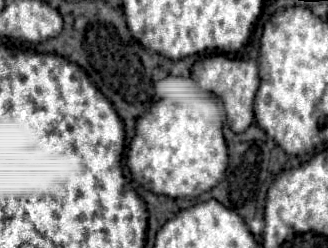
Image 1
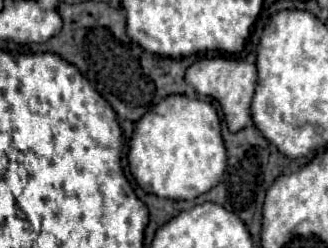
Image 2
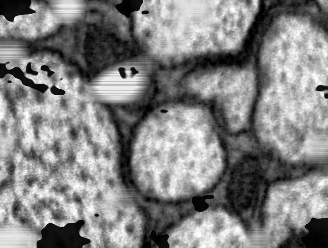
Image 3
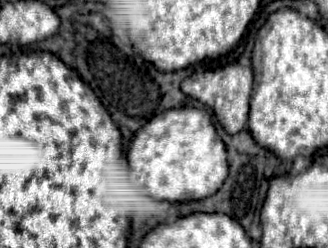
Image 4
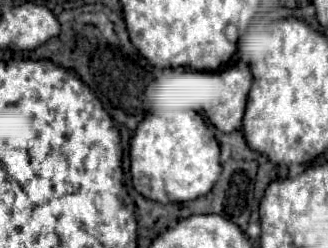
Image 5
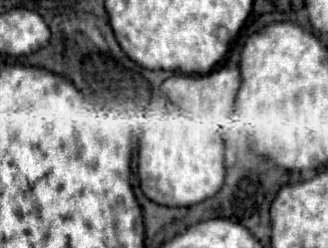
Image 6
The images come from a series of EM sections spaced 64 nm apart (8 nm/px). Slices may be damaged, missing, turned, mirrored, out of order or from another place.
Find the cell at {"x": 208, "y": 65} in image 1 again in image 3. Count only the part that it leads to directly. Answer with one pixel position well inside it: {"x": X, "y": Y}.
{"x": 233, "y": 89}

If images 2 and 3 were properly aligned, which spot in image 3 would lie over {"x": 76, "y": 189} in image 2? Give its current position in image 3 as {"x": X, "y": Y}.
{"x": 77, "y": 194}

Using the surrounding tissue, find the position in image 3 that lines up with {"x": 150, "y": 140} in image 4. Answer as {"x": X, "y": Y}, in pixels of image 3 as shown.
{"x": 148, "y": 139}

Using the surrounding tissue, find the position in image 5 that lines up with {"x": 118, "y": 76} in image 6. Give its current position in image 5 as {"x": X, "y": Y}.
{"x": 126, "y": 73}

